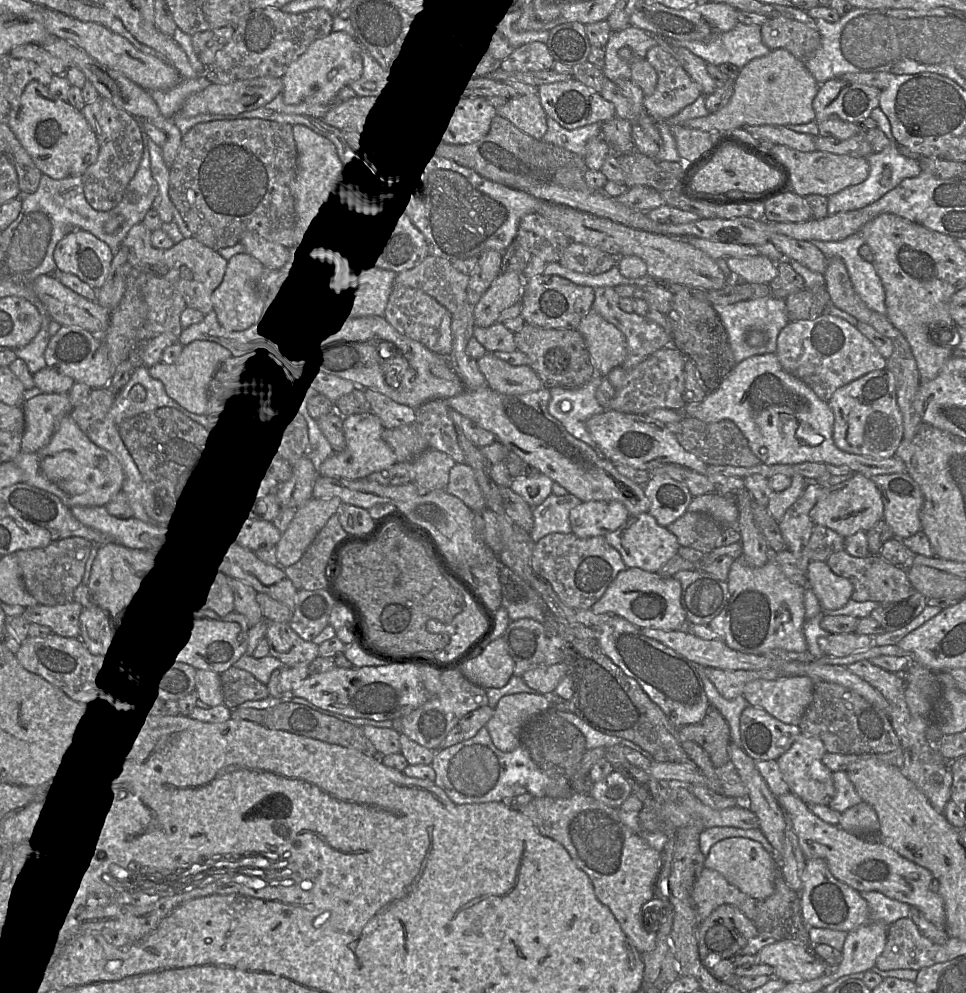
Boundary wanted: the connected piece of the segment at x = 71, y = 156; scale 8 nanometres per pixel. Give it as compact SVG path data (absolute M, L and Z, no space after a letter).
M37 80L30 81L17 104L12 104L6 123L31 156L36 167L42 174L53 179L82 176L87 168L97 160L99 143L82 112L71 106L68 101L53 95L47 86Z

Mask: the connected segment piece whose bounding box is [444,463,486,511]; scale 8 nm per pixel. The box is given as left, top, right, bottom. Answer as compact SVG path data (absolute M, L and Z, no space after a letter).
M454 464L449 473L445 492L459 498L473 511L486 507L485 498L476 480L473 469L467 464Z

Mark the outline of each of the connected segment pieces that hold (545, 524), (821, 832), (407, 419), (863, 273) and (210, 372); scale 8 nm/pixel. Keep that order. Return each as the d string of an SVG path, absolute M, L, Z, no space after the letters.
M549 495L539 506L532 508L534 525L530 537L534 543L551 533L572 533L570 511L583 503L574 495Z
M789 792L777 798L798 836L807 860L824 859L831 874L858 892L877 891L885 896L917 907L939 928L946 929L946 912L942 897L932 891L934 879L930 870L902 857L879 840L866 839L843 830L839 825L826 823L815 815L795 794Z
M370 389L364 394L371 406L371 413L377 416L384 429L395 429L415 423L415 409L398 404L385 395Z
M859 232L841 241L814 240L810 242L820 249L827 258L841 258L861 300L870 309L886 315L885 289L874 265L864 260L859 254L859 248L865 243Z
M195 340L185 345L172 364L159 362L148 368L151 377L160 380L167 395L194 414L207 411L207 390L220 364L232 350L214 341Z

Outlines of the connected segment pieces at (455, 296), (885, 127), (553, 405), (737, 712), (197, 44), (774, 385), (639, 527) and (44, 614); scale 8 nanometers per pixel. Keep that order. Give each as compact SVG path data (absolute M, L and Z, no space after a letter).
M428 255L414 268L398 273L394 287L419 289L433 297L453 315L466 301L469 279L469 275L456 270L449 260Z
M876 107L873 109L870 117L876 121L878 128L885 133L891 143L880 153L872 153L866 157L870 165L870 172L864 182L847 187L836 194L828 196L828 215L863 208L893 190L902 180L917 177L921 173L918 160L906 157L899 152L898 144L892 135L890 121L881 108Z
M596 375L585 385L575 389L550 388L551 398L548 404L549 413L559 420L572 436L594 449L599 457L604 455L591 438L586 428L586 421L591 416L606 410L598 403L595 396L602 379L600 375Z
M703 675L703 684L710 704L720 711L729 724L732 743L740 745L740 718L743 710L749 706L748 701L742 695L725 699L706 675Z
M227 26L194 34L192 45L201 63L206 67L214 63L217 53L230 42L234 32L235 27Z
M775 353L754 355L737 363L720 385L714 391L708 392L702 401L685 404L684 415L709 423L731 420L741 430L751 451L763 464L815 462L835 466L846 465L852 472L861 473L868 478L876 475L907 472L905 463L896 456L875 459L840 450L833 440L834 414L828 403L821 400L802 380L786 372Z
M648 512L630 515L622 526L604 537L620 553L627 568L640 568L648 572L658 572L678 554L680 547L676 536L666 527L660 526Z
M76 601L54 606L37 604L25 608L21 616L30 624L49 627L53 634L62 637L78 637L82 608L82 605Z

